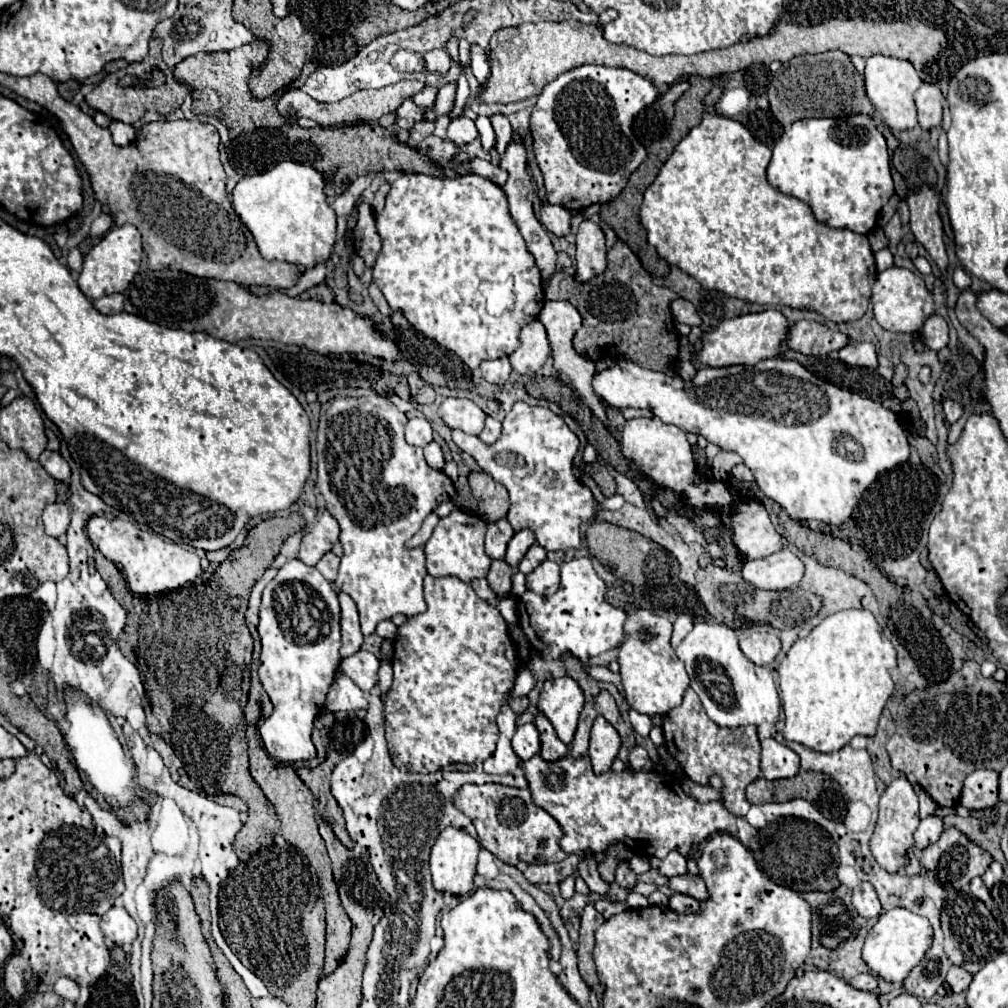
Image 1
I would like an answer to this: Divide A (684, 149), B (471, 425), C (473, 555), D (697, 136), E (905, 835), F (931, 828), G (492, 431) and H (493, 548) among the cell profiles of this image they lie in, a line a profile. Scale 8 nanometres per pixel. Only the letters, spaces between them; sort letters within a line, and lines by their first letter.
A D
B
C
E
F
G
H

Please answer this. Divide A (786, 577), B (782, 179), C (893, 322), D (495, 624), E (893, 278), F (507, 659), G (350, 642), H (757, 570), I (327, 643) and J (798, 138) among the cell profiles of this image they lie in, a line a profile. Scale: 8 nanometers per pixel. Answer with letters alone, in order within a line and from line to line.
A H
B J
C E
D F
G
I

